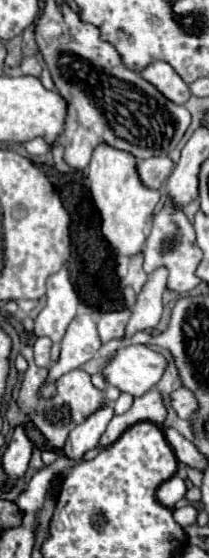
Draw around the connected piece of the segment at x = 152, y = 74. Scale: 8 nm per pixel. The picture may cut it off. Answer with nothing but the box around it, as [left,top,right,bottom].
[141,61,191,105]

